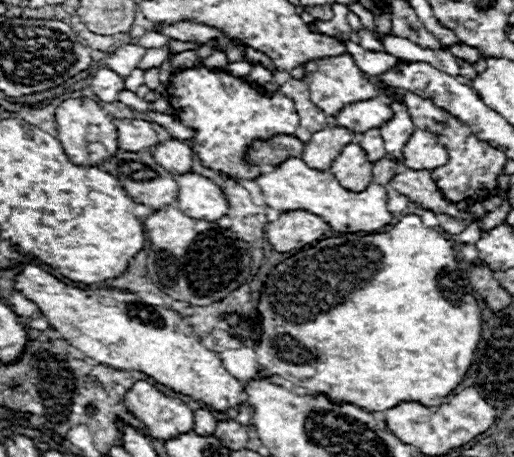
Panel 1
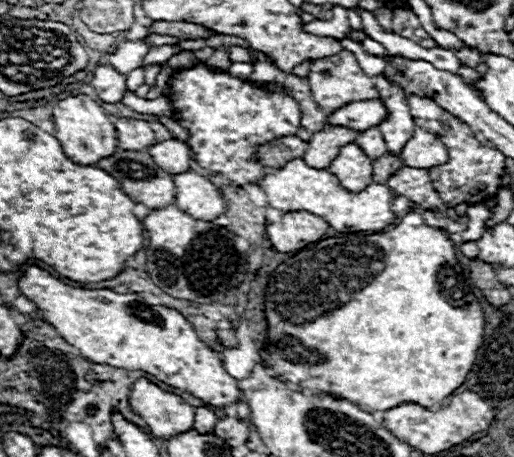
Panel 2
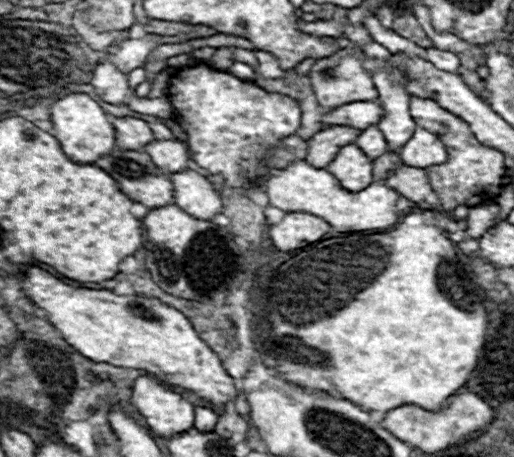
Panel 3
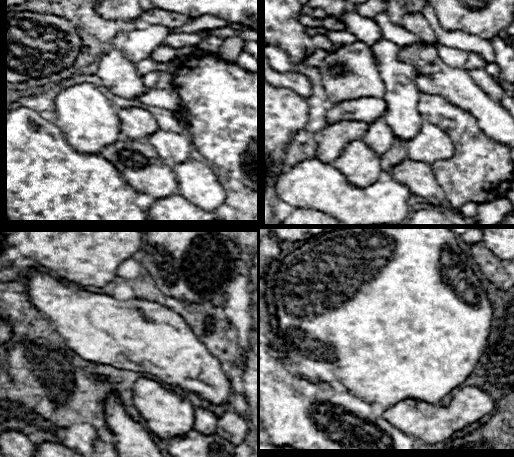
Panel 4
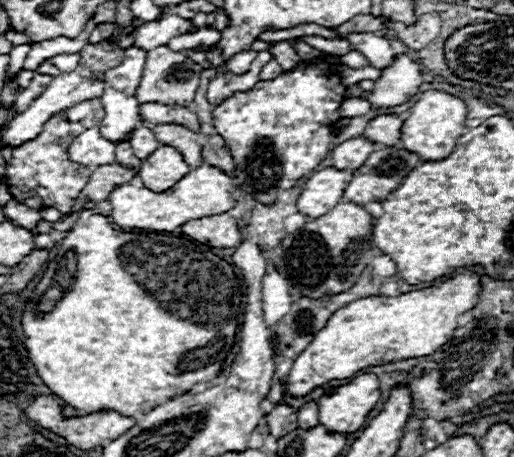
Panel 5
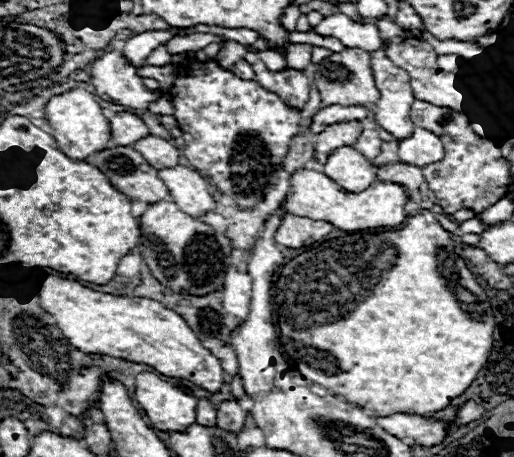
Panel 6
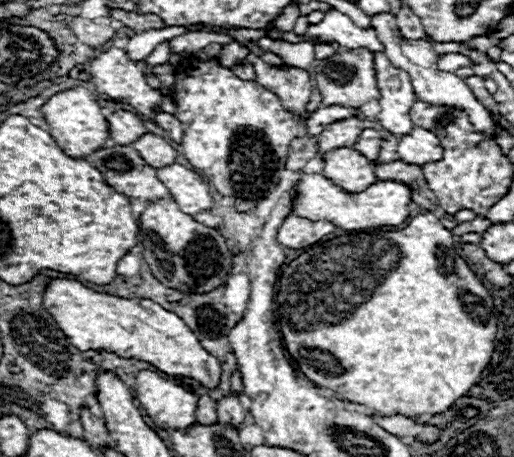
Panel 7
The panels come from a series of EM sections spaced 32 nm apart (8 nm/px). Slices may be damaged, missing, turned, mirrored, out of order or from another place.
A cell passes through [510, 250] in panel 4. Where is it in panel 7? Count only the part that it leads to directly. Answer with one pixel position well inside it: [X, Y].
[505, 243]

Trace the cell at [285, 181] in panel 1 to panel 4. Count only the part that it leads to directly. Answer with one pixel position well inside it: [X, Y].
[314, 183]

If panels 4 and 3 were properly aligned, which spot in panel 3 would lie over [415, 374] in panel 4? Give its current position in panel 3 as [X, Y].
[412, 382]

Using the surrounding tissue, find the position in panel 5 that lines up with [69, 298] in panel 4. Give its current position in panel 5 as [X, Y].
[444, 295]

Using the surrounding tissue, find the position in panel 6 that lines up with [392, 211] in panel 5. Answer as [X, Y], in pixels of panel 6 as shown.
[121, 211]

